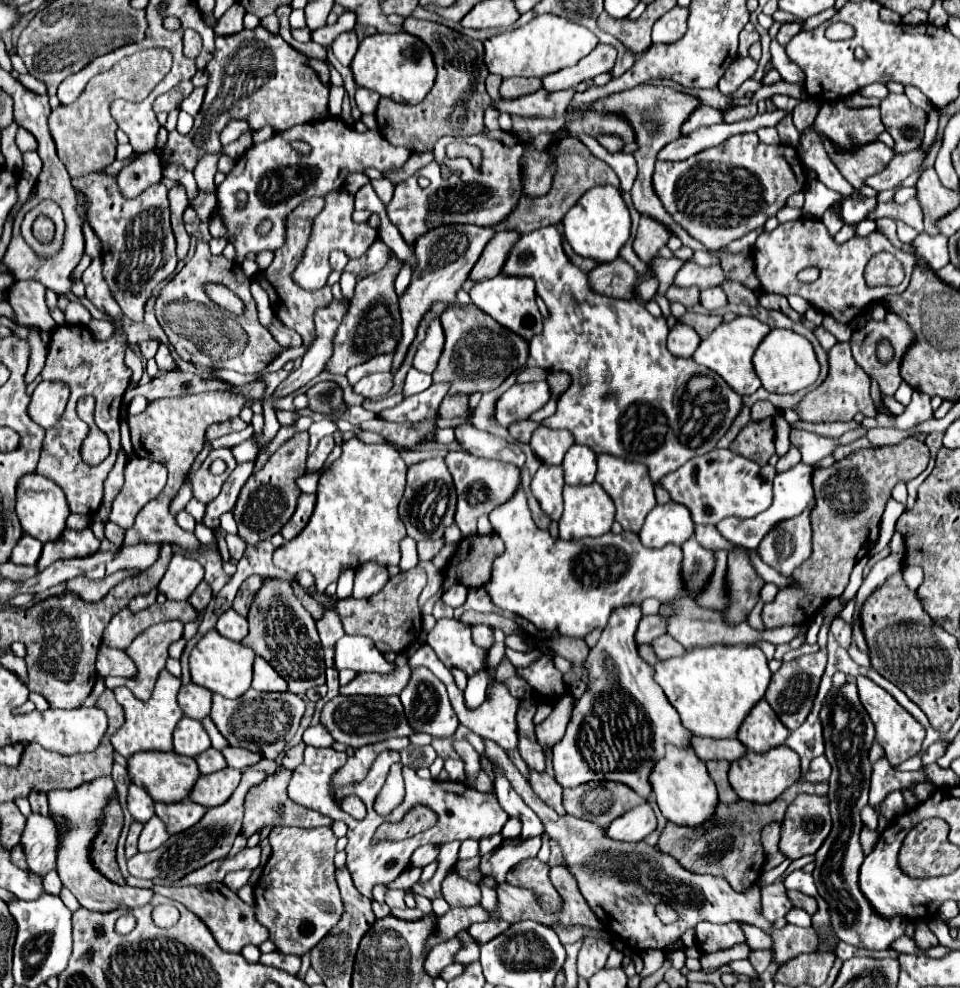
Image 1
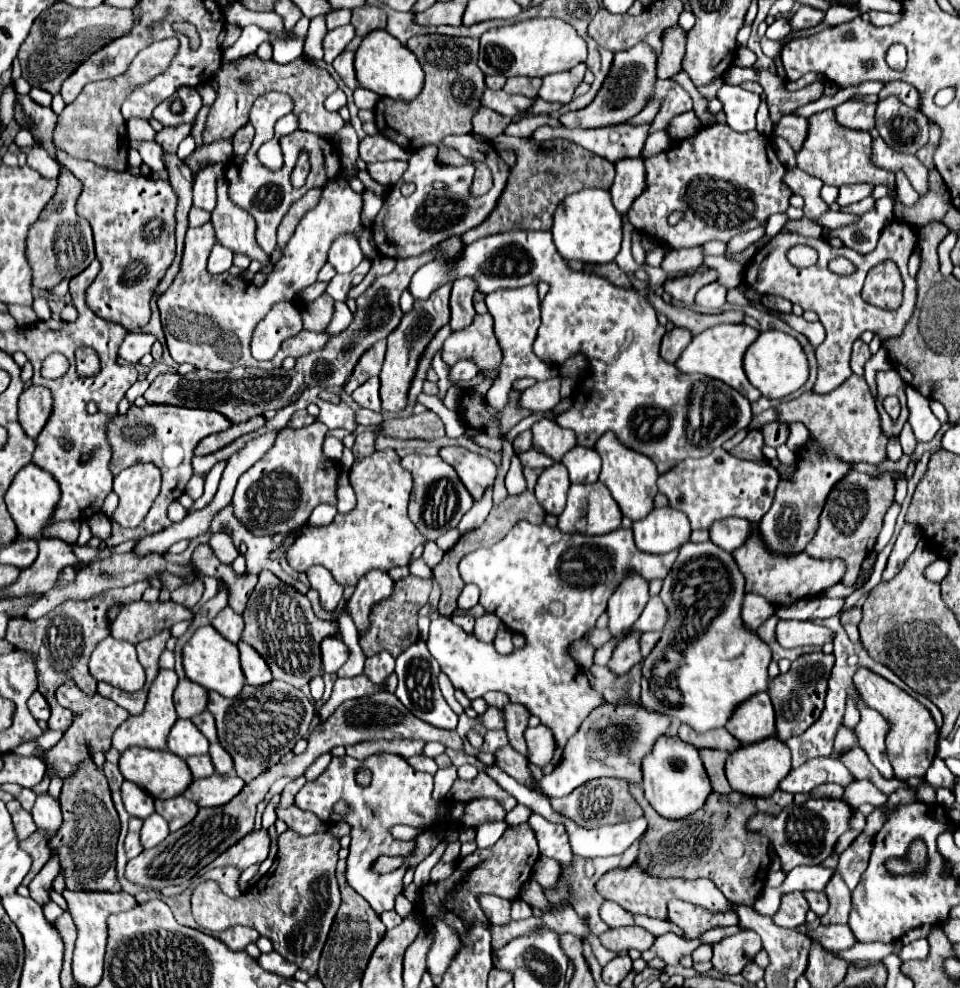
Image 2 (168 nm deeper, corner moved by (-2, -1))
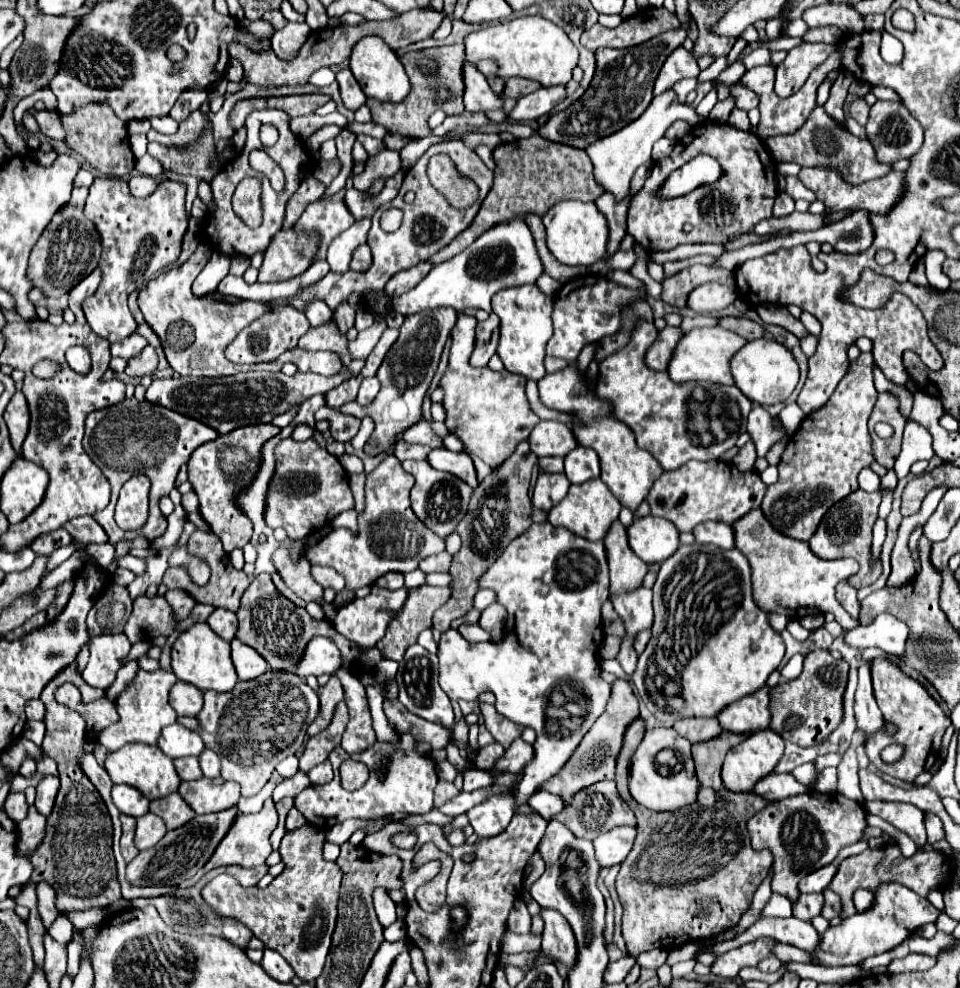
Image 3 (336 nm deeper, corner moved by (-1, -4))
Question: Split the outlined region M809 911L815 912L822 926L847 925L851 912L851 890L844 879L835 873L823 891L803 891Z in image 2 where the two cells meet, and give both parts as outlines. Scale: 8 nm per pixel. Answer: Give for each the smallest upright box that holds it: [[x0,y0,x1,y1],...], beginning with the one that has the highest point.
[[819,873,851,926],[803,891,829,917]]

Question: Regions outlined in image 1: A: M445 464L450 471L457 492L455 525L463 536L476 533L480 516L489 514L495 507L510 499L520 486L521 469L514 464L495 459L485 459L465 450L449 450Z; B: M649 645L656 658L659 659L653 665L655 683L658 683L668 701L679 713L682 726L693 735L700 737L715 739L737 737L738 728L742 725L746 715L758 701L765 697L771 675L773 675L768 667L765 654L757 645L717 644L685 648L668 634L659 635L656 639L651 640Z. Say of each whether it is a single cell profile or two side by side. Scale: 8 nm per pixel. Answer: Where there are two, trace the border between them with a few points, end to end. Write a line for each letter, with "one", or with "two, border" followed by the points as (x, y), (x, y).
A: one
B: two, border (685, 648), (679, 655), (659, 660)

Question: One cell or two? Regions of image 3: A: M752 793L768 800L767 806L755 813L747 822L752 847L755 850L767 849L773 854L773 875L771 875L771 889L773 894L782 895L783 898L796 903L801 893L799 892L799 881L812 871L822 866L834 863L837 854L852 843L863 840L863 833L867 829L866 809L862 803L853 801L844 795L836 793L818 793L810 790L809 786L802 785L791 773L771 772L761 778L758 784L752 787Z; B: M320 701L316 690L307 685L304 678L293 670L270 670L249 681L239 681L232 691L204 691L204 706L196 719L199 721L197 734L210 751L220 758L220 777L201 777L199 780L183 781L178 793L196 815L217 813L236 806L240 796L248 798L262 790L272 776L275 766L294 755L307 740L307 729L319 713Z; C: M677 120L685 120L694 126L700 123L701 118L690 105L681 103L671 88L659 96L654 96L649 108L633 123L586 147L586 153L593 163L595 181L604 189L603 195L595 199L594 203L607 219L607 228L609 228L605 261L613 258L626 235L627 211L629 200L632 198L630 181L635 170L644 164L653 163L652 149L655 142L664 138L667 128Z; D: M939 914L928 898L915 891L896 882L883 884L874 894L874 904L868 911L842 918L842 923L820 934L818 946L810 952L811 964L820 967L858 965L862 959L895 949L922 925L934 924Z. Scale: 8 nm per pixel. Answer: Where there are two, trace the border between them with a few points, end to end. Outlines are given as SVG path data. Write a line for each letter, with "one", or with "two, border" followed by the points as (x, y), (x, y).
A: two, border (809, 790), (788, 796), (768, 802)
B: two, border (220, 776), (233, 780), (239, 786), (240, 795)
C: two, border (603, 192), (610, 193), (618, 201), (630, 195)
D: one

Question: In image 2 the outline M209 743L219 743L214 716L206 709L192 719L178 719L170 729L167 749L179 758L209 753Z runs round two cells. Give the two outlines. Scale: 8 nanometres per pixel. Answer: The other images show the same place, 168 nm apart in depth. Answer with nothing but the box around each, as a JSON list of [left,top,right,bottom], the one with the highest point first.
[[191,709,219,743],[167,719,209,759]]

